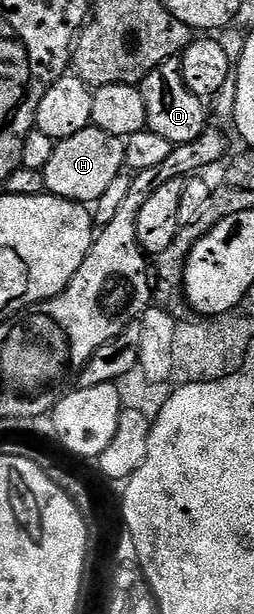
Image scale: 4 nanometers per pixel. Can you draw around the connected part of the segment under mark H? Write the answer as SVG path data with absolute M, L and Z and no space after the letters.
M88 127L85 131L77 131L69 139L58 142L49 163L41 170L43 175L43 188L50 196L63 197L66 201L77 201L80 203L94 203L105 195L105 190L117 175L125 169L125 151L123 150L124 138L114 137L105 131Z

